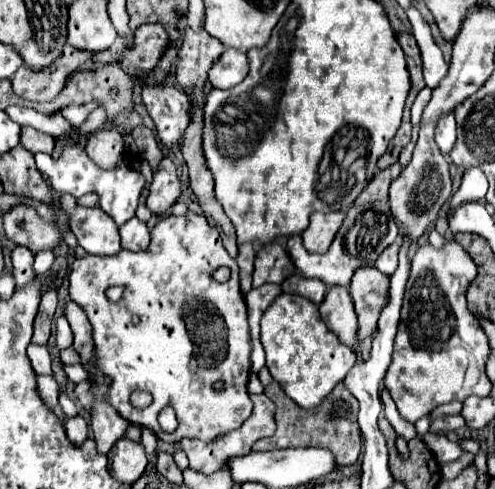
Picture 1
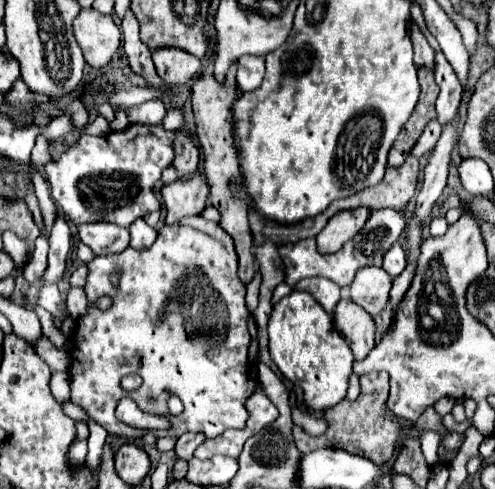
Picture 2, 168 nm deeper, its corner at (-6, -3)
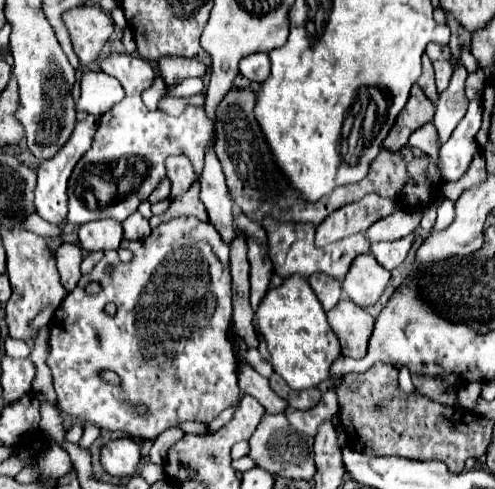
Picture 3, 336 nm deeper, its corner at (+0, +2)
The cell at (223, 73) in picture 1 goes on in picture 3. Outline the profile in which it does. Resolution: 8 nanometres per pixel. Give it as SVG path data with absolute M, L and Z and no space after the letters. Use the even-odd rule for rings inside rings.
M252 53L240 61L240 73L250 81L262 83L270 75L270 57L268 53Z

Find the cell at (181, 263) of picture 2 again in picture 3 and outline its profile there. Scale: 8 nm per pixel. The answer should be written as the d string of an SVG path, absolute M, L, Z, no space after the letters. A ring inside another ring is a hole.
M192 217L166 221L152 229L150 237L140 241L122 239L120 247L130 249L134 259L122 263L118 251L106 251L92 273L82 275L76 289L70 291L56 309L48 323L50 355L46 363L52 371L62 413L94 423L104 431L122 431L140 439L156 439L162 431L182 421L210 423L226 407L238 401L238 359L228 339L232 319L230 269L226 261L218 259L212 243L204 239L204 233L194 235L186 221L192 221ZM106 267L110 267L112 273L106 273ZM94 279L100 279L102 293L90 297L84 287ZM110 301L116 303L118 309L114 319L106 319L104 313L104 305ZM104 369L114 371L122 383L110 385L100 379L100 371ZM136 405L144 405L144 413L138 413Z

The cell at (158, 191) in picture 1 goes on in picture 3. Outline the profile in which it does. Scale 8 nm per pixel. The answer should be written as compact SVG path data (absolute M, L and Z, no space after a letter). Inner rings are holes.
M198 181L190 187L190 191L186 191L184 195L180 195L178 199L172 199L172 205L170 209L163 215L153 215L149 224L151 228L155 228L168 219L174 219L174 217L182 217L182 215L194 215L198 217L200 221L208 221L208 213L206 213L206 207L204 203L200 201L200 191L198 191Z

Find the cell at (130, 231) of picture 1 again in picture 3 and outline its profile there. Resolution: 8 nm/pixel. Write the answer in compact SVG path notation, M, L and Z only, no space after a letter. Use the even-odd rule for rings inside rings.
M138 211L132 213L130 217L126 217L122 221L122 229L124 229L124 237L130 239L130 241L136 241L136 239L144 239L150 235L150 225L148 225L148 219L144 219Z

